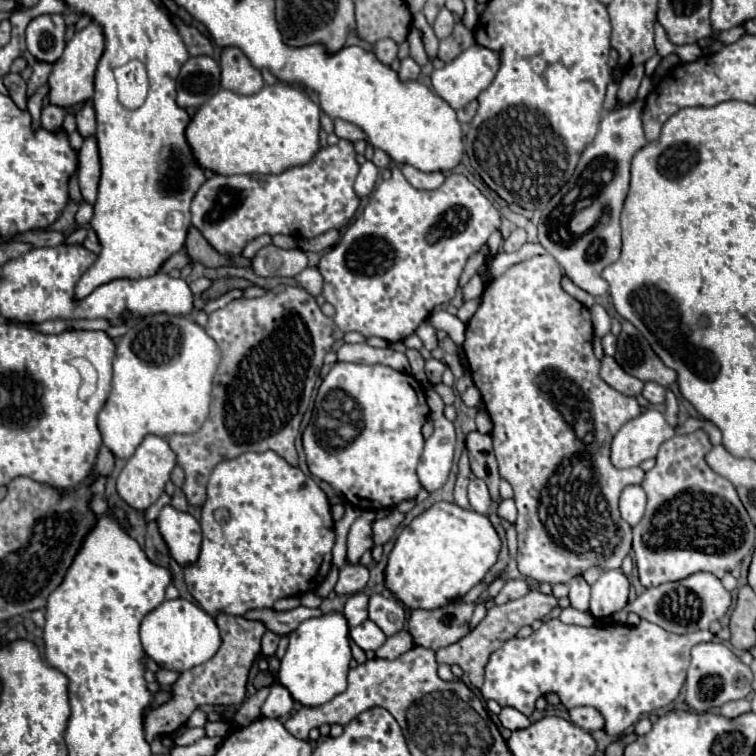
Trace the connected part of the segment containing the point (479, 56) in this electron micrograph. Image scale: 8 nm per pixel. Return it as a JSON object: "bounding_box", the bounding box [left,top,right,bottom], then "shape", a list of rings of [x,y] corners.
{"bounding_box":[432,45,498,109],"shape":[[[472,45],[470,49],[462,51],[454,61],[446,63],[442,69],[432,71],[432,87],[436,95],[442,97],[452,109],[460,109],[474,101],[480,95],[480,91],[484,91],[492,83],[496,71],[498,71],[498,53],[480,45]]]}

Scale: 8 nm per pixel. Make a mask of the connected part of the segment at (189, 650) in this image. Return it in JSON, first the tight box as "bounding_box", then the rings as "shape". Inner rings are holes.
{"bounding_box":[140,599,220,671],"shape":[[[172,599],[150,611],[140,625],[140,639],[144,653],[150,655],[160,667],[170,671],[186,671],[206,663],[220,647],[220,633],[214,617],[186,599]]]}

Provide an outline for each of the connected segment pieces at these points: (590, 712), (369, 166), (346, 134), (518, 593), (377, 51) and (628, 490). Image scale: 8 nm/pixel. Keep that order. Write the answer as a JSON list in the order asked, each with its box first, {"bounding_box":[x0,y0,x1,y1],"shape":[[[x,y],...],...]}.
[{"bounding_box":[568,707,604,731],"shape":[[[574,707],[568,713],[570,713],[570,721],[574,725],[582,727],[584,731],[594,731],[594,729],[602,729],[604,727],[602,715],[594,707]]]},{"bounding_box":[354,161,378,199],"shape":[[[366,161],[362,167],[360,167],[360,173],[356,177],[356,183],[354,183],[354,193],[362,199],[362,197],[368,197],[374,189],[378,181],[378,169],[372,161]]]},{"bounding_box":[334,119,366,139],"shape":[[[334,119],[334,127],[336,127],[334,133],[336,133],[340,139],[366,139],[366,133],[364,133],[360,127],[356,127],[356,125],[348,123],[348,121]]]},{"bounding_box":[494,579,528,605],"shape":[[[506,579],[502,591],[494,597],[494,603],[496,605],[502,605],[506,601],[512,601],[512,599],[520,599],[528,593],[528,583],[524,579]]]},{"bounding_box":[374,39,398,65],"shape":[[[380,39],[376,45],[374,45],[374,55],[380,63],[384,65],[390,65],[394,59],[396,59],[396,53],[398,53],[398,45],[390,39]]]},{"bounding_box":[620,485,646,525],"shape":[[[628,485],[624,487],[620,495],[620,513],[622,519],[630,525],[636,525],[642,519],[642,513],[646,509],[646,493],[640,485]]]}]

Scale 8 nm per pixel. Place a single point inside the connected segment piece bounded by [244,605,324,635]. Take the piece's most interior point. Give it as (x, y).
(282, 622)

